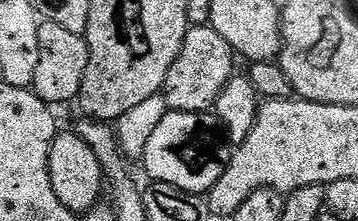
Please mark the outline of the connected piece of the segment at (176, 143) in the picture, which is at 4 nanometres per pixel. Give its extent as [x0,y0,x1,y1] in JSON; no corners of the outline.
[140,110,231,196]

